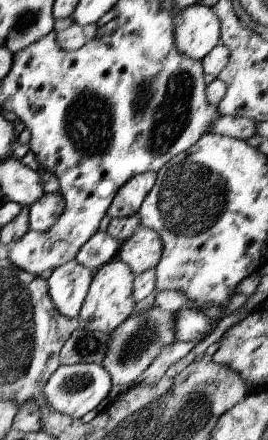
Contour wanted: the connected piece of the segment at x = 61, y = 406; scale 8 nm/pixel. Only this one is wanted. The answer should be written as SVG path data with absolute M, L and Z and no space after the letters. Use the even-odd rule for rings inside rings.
M102 364L60 365L47 379L47 383L43 387L43 395L45 395L47 405L53 411L64 413L70 418L80 420L85 413L97 409L99 403L110 395L112 386L111 374Z

